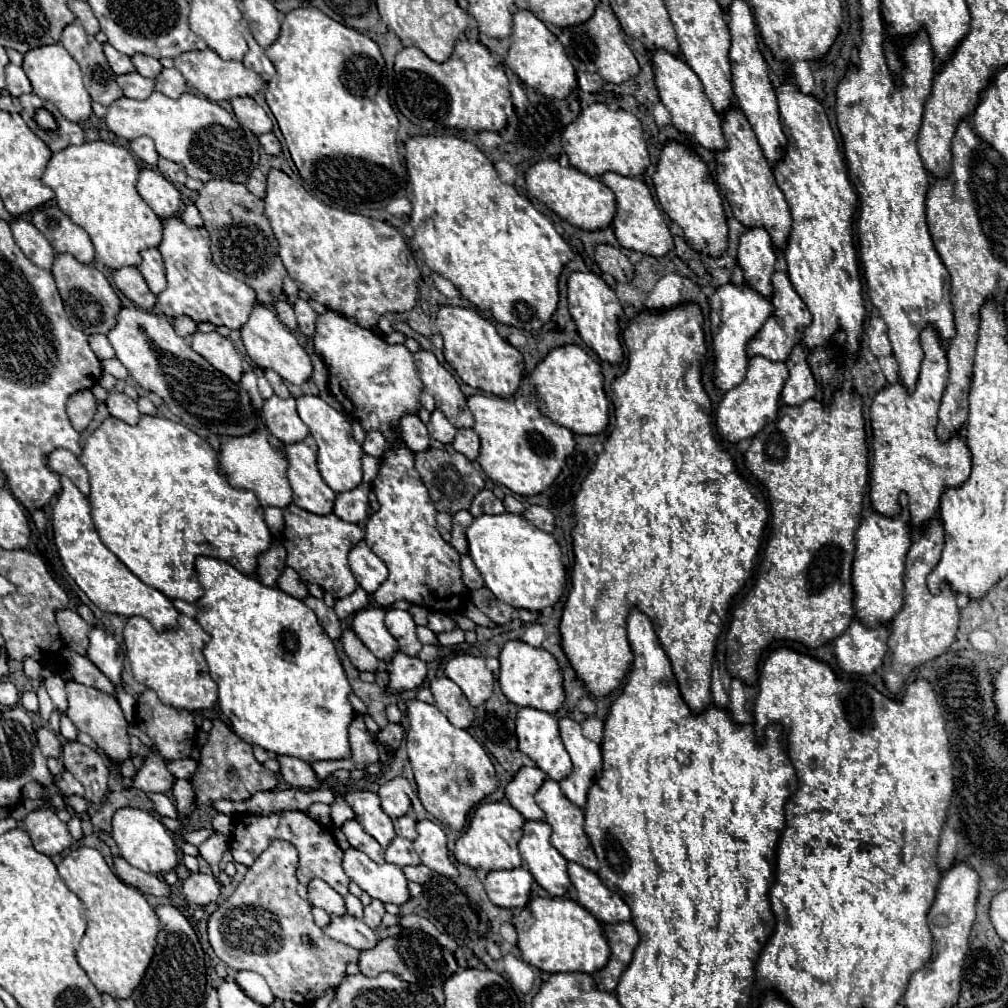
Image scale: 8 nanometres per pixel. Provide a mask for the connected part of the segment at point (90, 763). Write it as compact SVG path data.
M69 742L63 746L65 768L83 784L85 800L99 804L107 794L109 770L103 758L85 744Z

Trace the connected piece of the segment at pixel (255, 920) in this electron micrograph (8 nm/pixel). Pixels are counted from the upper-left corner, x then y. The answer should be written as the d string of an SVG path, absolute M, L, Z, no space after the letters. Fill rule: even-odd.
M275 840L263 854L257 856L255 864L247 870L243 882L237 886L237 890L211 914L209 918L209 942L211 948L215 950L215 954L233 970L253 970L257 974L261 974L271 992L275 994L275 998L281 1000L293 1000L299 1006L309 1006L313 1004L317 998L323 996L323 992L331 986L337 986L343 976L345 976L345 966L349 962L357 962L359 960L359 950L337 942L329 936L323 934L323 930L313 922L311 916L311 904L307 900L303 900L297 894L297 852L289 842L283 840ZM259 934L273 934L275 938L279 938L277 946L269 946L269 942L265 940L263 946L259 946L257 942L261 942ZM303 938L309 938L311 944L307 944Z

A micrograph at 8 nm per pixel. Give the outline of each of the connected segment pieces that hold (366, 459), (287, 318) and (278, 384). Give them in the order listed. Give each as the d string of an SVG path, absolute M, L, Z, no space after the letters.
M363 453L362 456L362 472L363 481L372 483L378 474L380 460Z
M277 302L277 304L275 304L275 310L277 310L279 320L281 320L289 330L297 330L297 320L295 320L295 314L293 314L293 308L291 308L289 302Z
M265 370L265 378L269 380L269 384L271 384L271 388L273 388L273 392L279 396L279 398L289 398L291 394L289 394L289 390L287 390L287 386L285 386L285 380L275 372L275 370Z

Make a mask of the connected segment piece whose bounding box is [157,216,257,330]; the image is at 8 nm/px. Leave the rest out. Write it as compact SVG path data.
M177 216L161 218L163 222L163 238L157 250L163 256L165 272L167 272L167 288L157 296L157 304L165 316L189 316L195 322L211 322L215 326L227 326L231 330L239 330L251 308L257 304L255 290L241 280L235 280L231 274L215 268L211 260L211 238L205 226L191 228Z

